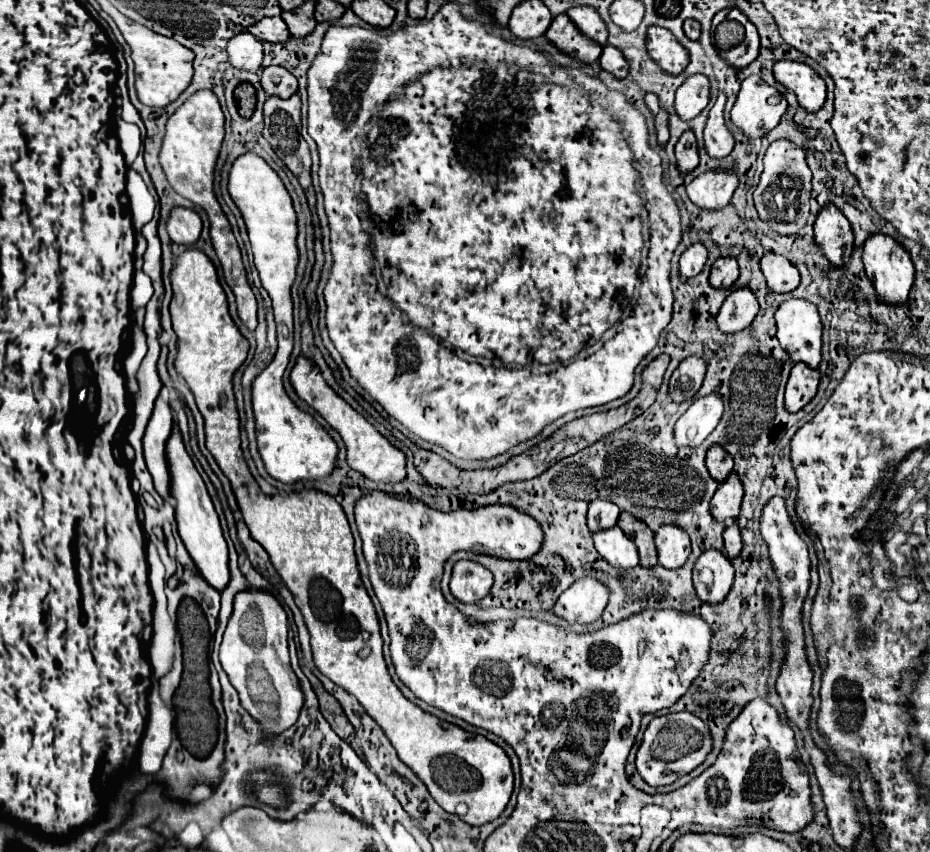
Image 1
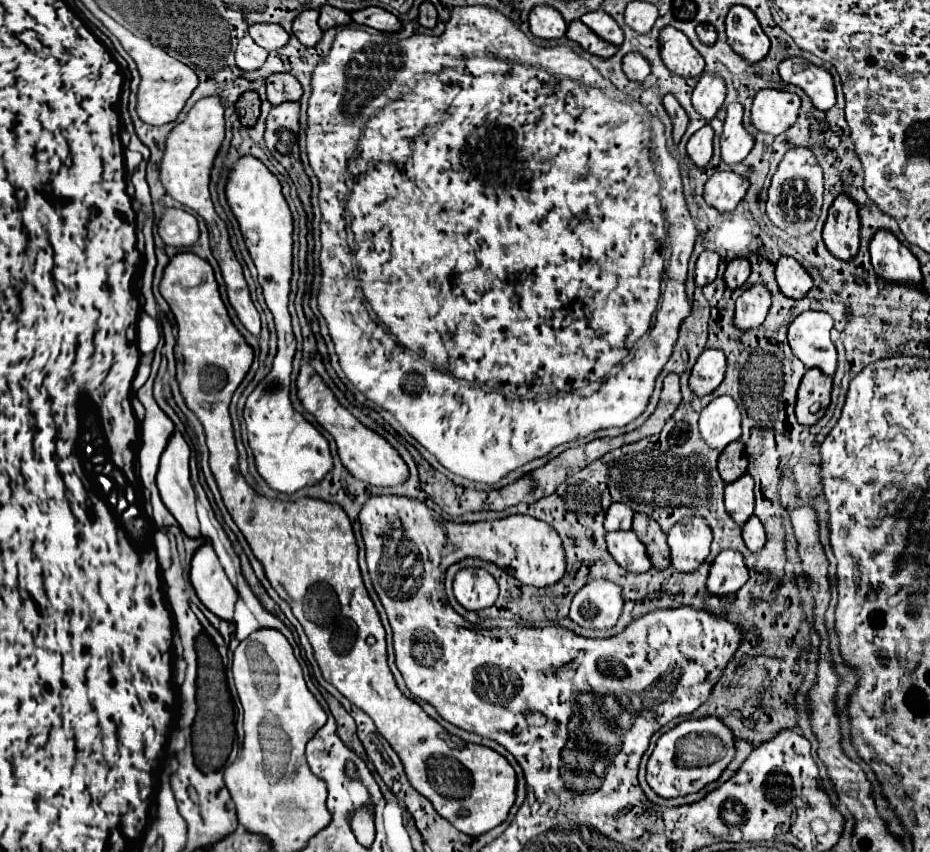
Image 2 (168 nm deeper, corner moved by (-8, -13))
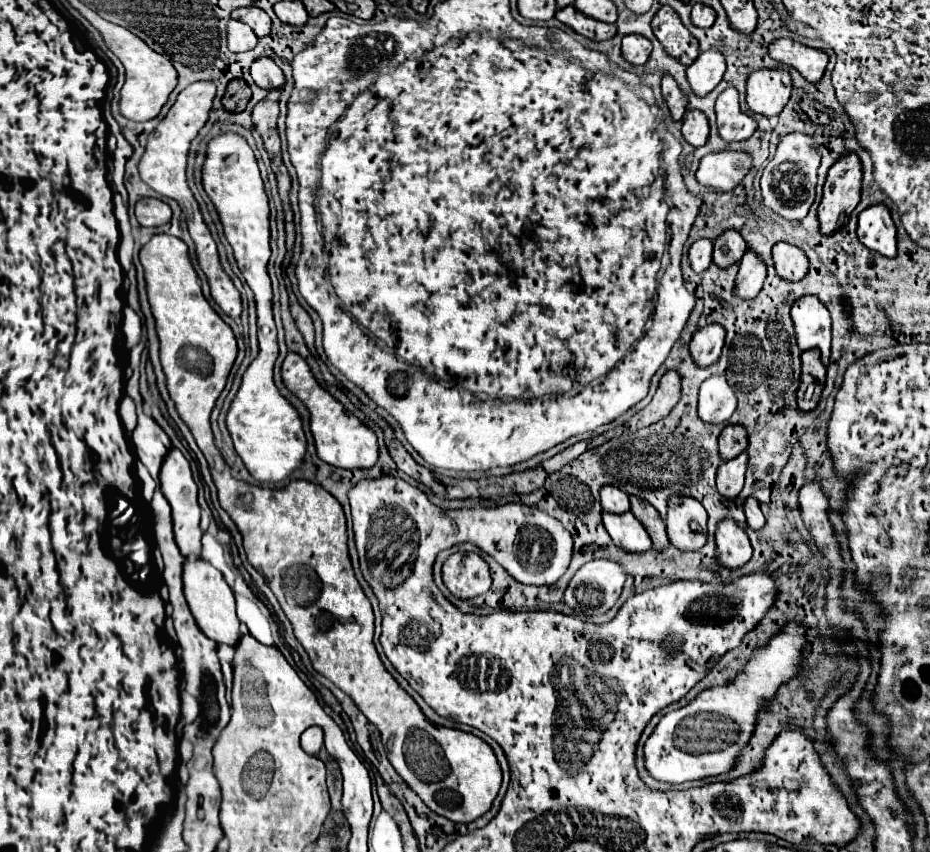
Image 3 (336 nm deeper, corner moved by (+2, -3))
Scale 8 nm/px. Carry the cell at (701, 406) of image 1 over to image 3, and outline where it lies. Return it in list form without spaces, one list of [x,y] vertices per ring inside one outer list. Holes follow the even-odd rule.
[[[712,375],[700,387],[698,415],[704,423],[726,423],[736,409],[736,395],[726,377]]]

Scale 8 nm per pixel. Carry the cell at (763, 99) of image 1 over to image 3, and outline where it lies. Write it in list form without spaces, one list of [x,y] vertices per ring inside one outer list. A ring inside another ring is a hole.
[[[784,69],[754,71],[746,81],[746,103],[754,113],[778,115],[790,99],[792,77]]]

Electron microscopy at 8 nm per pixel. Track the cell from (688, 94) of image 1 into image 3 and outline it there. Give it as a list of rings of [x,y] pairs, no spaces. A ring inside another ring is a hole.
[[[710,49],[698,55],[698,59],[688,67],[688,81],[696,95],[708,95],[720,81],[726,71],[724,55],[718,49]]]

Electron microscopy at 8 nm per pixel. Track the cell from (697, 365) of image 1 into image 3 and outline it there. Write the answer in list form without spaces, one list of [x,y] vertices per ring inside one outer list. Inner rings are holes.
[[[710,323],[698,329],[690,341],[690,353],[694,363],[700,367],[708,367],[710,363],[716,363],[724,347],[724,335],[726,331],[718,323]]]

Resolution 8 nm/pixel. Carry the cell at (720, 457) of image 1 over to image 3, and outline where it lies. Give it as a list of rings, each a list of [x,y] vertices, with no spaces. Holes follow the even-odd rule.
[[[728,425],[728,427],[724,427],[724,431],[720,433],[718,445],[720,445],[720,457],[722,457],[724,461],[734,459],[734,457],[740,455],[742,451],[746,451],[748,433],[746,433],[746,429],[744,429],[742,425]]]

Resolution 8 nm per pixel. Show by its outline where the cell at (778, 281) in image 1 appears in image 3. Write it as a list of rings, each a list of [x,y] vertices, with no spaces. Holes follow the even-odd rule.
[[[776,243],[772,249],[774,265],[778,275],[786,281],[800,281],[808,273],[808,257],[806,253],[790,243]]]

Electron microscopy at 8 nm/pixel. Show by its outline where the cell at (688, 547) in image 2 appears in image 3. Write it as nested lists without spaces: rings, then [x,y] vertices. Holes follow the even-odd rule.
[[[684,495],[668,499],[666,529],[670,543],[682,551],[696,551],[706,543],[706,509],[700,501]]]

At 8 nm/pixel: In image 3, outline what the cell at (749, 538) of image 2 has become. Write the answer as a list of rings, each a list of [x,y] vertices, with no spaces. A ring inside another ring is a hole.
[[[750,495],[746,501],[744,501],[744,513],[746,513],[746,519],[748,519],[748,527],[758,531],[764,527],[764,513],[760,509],[760,503],[754,495]]]

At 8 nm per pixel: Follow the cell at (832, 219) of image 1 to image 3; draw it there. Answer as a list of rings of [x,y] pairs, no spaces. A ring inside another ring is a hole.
[[[854,153],[842,155],[826,177],[824,197],[818,207],[820,231],[830,235],[844,227],[850,219],[850,213],[860,203],[862,189],[862,161]]]

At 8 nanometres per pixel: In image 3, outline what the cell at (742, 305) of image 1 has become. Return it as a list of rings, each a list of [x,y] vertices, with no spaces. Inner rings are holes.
[[[748,249],[740,261],[740,271],[736,277],[734,293],[742,299],[754,299],[758,291],[762,289],[764,279],[766,279],[766,263],[756,251]]]

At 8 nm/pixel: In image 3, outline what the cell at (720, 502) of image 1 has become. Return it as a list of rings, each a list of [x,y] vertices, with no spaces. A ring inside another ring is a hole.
[[[742,453],[730,461],[722,461],[716,475],[716,487],[726,499],[736,499],[744,485],[744,471],[746,471],[748,455]]]

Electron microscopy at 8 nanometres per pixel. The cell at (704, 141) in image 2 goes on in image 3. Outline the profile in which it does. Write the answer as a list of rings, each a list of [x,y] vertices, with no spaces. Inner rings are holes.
[[[690,109],[682,117],[682,135],[692,147],[700,147],[708,139],[708,119],[702,111]]]

